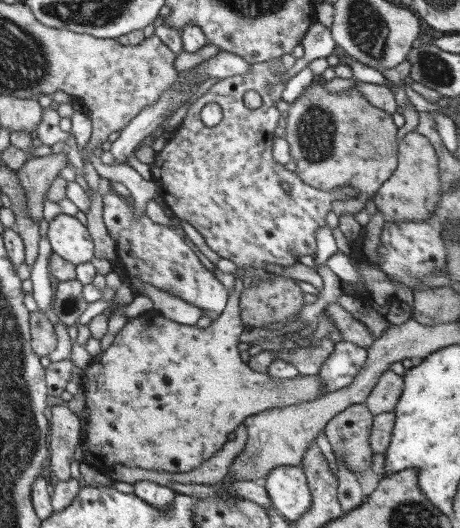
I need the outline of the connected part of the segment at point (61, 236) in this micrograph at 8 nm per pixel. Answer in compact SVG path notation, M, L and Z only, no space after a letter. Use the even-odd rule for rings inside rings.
M59 214L50 221L47 238L54 253L80 265L94 258L94 242L87 227L72 215Z

